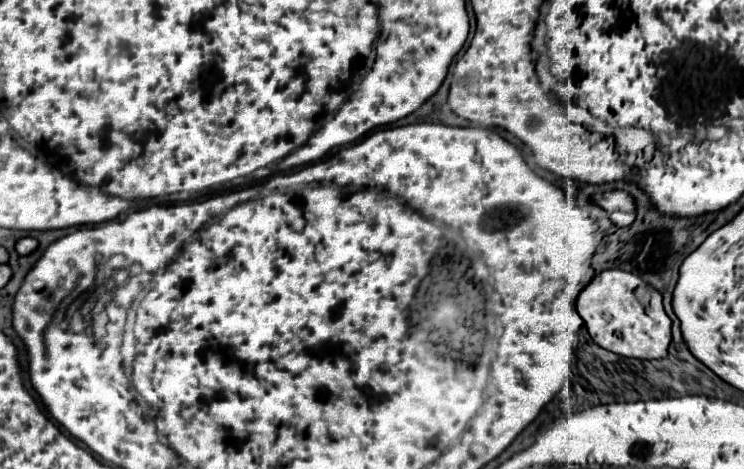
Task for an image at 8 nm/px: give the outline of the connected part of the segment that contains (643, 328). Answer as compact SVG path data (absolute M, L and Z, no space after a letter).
M604 270L596 274L594 280L580 292L576 308L586 322L590 336L602 348L620 356L642 360L666 356L672 320L664 312L662 296L636 274L622 270Z

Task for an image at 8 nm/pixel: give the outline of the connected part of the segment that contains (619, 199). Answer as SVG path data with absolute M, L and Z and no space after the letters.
M612 190L612 192L596 192L592 194L592 202L598 204L602 210L606 212L614 212L614 210L620 210L620 212L634 212L634 202L632 198L622 192L622 190Z

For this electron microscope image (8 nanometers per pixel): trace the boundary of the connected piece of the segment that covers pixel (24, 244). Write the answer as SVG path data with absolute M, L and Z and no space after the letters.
M22 238L22 240L16 242L16 252L22 254L22 256L34 252L36 248L38 248L38 240L34 240L34 238Z

